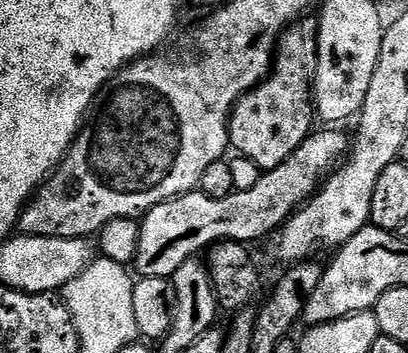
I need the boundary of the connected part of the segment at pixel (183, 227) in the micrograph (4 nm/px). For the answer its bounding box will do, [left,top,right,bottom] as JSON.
[133,128,352,280]

